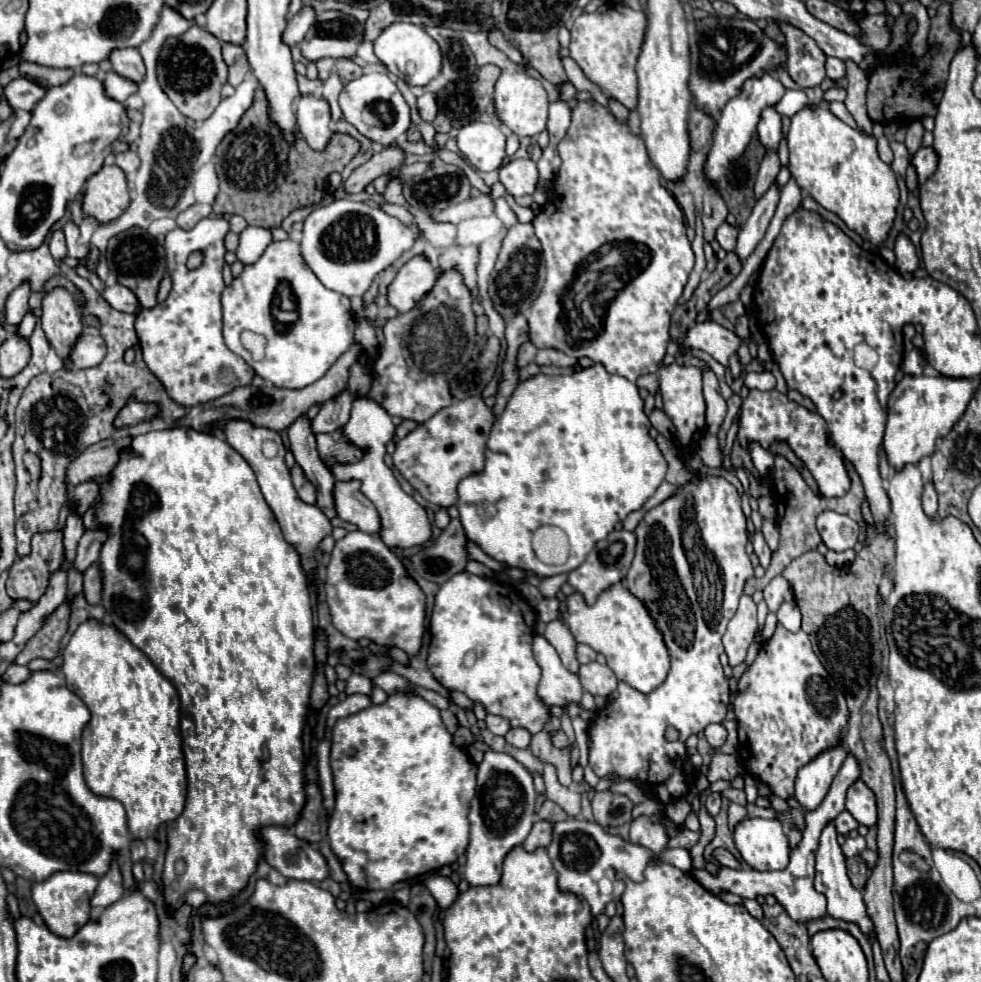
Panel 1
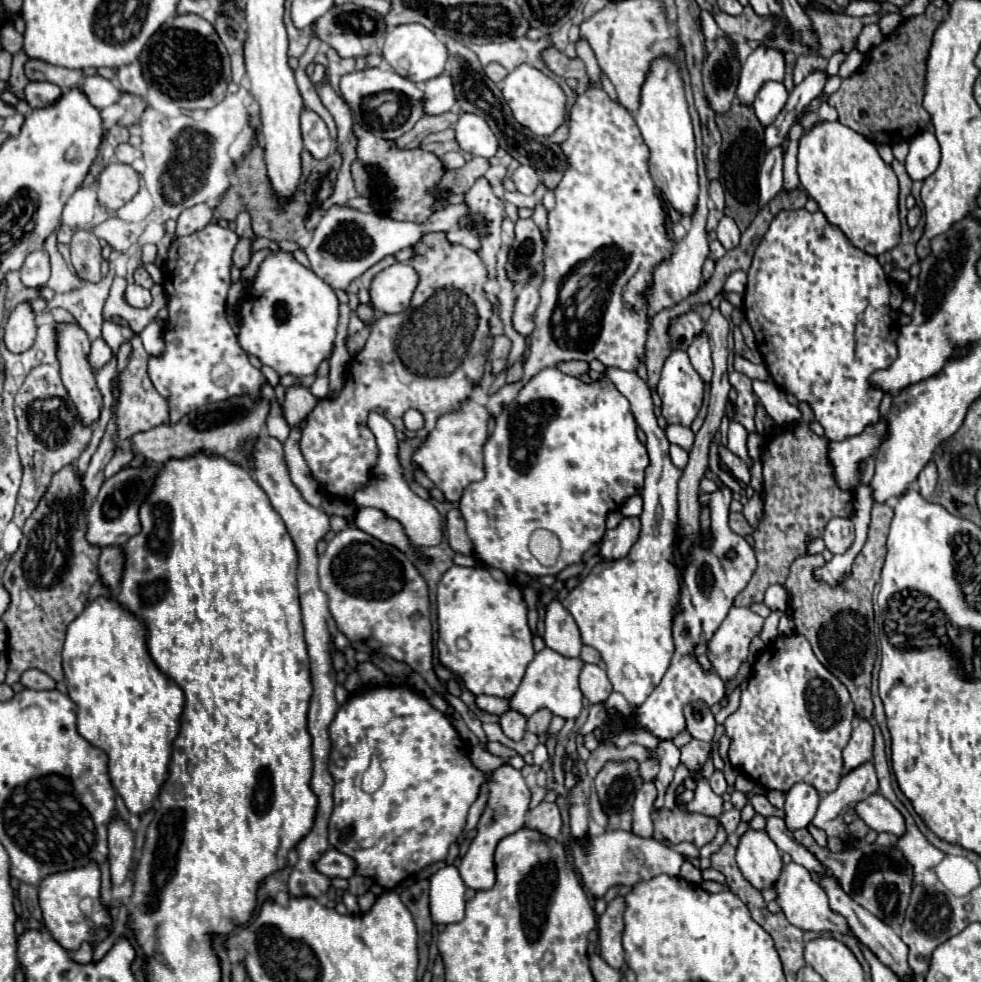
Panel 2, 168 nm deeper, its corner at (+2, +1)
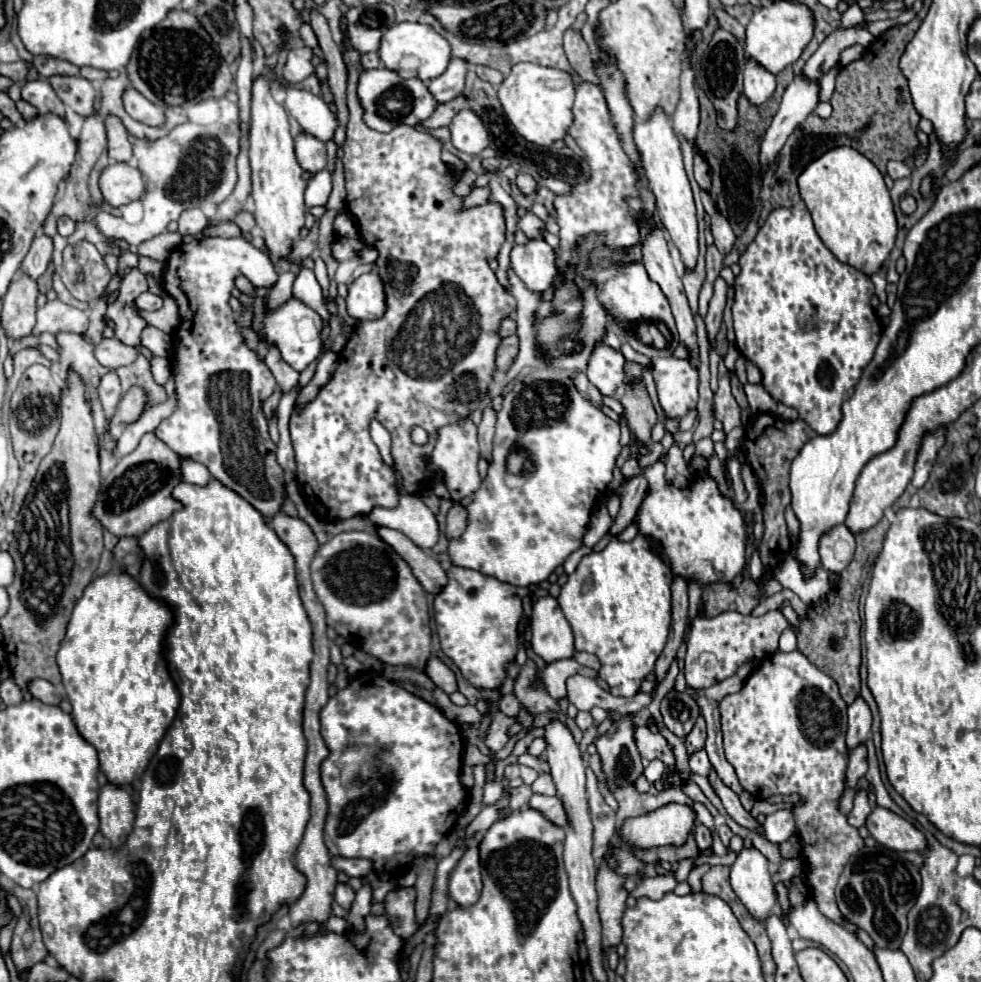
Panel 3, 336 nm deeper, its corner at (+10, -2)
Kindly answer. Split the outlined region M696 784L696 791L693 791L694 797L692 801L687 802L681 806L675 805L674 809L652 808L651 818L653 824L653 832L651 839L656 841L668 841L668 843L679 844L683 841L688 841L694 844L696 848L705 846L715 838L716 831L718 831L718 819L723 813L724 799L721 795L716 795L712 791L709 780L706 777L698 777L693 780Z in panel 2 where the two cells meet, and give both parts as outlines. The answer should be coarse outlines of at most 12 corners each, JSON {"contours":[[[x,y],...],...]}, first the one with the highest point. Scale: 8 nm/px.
{"contours":[[[706,777],[693,781],[692,801],[681,805],[691,813],[716,820],[723,813],[723,797],[712,791]],[[652,808],[651,839],[696,848],[715,838],[718,820]]]}

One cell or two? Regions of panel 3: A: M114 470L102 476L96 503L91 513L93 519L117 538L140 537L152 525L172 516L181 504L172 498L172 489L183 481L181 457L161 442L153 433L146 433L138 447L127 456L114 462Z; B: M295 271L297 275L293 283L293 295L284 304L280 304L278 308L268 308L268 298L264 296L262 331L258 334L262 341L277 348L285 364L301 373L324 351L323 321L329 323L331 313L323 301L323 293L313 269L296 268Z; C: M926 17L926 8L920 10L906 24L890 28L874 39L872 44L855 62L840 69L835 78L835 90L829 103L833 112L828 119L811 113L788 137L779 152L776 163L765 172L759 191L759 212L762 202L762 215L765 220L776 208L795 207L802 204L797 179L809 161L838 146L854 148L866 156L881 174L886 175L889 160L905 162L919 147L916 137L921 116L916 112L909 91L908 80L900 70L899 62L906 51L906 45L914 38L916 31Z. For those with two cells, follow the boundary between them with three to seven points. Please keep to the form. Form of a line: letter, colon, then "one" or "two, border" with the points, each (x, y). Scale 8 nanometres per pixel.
A: one
B: two, border (293, 295), (312, 307), (319, 314), (322, 321)
C: one

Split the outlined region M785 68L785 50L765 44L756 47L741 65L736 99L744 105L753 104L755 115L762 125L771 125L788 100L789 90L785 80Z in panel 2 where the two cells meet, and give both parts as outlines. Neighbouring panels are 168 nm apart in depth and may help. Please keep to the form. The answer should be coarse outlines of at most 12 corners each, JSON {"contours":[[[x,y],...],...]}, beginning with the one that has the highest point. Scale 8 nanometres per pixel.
{"contours":[[[756,47],[741,65],[736,99],[753,104],[766,81],[786,83],[783,48]],[[769,80],[753,101],[760,124],[771,125],[782,111],[789,90]]]}

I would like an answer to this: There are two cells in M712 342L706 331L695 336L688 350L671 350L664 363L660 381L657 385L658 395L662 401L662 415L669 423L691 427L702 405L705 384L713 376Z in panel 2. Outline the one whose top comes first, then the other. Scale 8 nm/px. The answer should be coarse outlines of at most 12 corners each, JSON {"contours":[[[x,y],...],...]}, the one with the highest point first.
{"contours":[[[706,331],[687,350],[694,370],[705,383],[713,376],[712,342]],[[671,350],[657,389],[669,423],[691,427],[705,384],[687,350]]]}

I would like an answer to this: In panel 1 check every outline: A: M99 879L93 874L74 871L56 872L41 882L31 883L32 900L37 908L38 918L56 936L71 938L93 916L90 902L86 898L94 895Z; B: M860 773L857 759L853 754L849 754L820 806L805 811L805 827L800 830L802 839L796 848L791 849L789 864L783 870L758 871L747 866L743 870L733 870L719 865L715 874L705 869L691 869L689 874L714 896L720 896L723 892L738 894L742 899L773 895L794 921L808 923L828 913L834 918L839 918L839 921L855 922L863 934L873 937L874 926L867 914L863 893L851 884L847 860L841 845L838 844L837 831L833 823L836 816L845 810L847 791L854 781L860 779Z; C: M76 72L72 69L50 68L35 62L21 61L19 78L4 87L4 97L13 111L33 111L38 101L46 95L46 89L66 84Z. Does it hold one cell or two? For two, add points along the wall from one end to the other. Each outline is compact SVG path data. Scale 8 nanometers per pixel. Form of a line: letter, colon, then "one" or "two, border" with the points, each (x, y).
A: one
B: two, border (832, 823), (829, 822), (819, 835), (814, 851), (812, 882), (825, 898), (827, 912)
C: two, border (20, 77), (23, 76), (33, 80), (45, 89)

